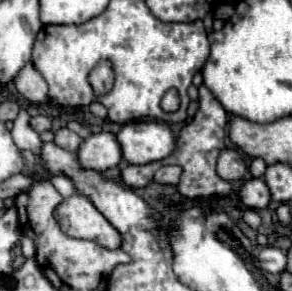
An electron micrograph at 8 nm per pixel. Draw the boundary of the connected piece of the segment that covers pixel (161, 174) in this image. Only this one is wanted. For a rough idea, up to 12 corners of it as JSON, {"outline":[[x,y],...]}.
{"outline":[[165,165],[155,173],[161,185],[177,185],[179,165]]}

